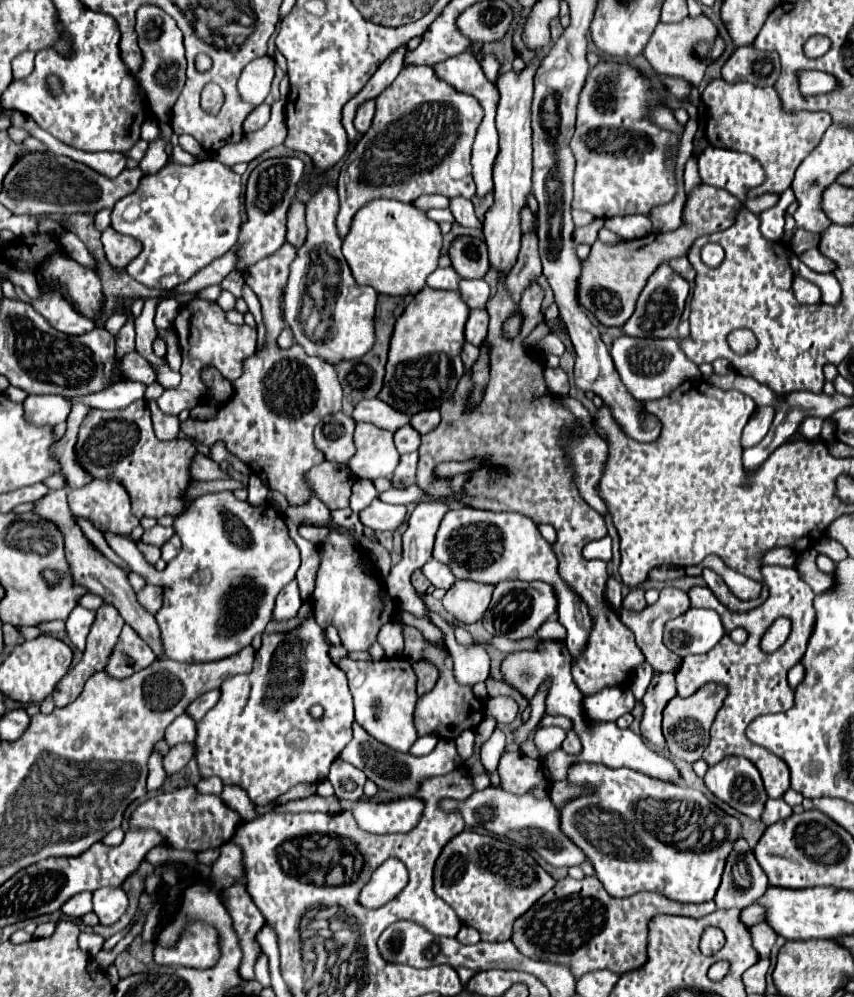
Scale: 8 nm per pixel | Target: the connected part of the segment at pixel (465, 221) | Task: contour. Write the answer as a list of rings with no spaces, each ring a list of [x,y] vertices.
[[[462,196],[450,198],[450,212],[454,214],[456,222],[462,226],[480,226],[480,220],[474,216],[472,202],[462,198]]]

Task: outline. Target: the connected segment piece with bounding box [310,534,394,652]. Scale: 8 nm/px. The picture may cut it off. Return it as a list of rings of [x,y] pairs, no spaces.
[[[330,534],[328,542],[320,546],[320,566],[318,566],[318,572],[316,572],[316,588],[314,588],[314,592],[310,596],[314,616],[316,616],[316,622],[320,624],[320,628],[322,628],[322,622],[336,626],[336,630],[338,630],[338,634],[342,638],[342,646],[348,652],[368,650],[372,646],[372,642],[376,642],[376,634],[378,634],[380,626],[390,622],[390,614],[394,612],[392,604],[384,604],[378,598],[378,590],[382,588],[382,582],[376,576],[366,576],[362,572],[360,564],[358,564],[358,558],[360,558],[360,550],[356,546],[352,546],[348,542],[348,538],[338,536],[338,534]]]

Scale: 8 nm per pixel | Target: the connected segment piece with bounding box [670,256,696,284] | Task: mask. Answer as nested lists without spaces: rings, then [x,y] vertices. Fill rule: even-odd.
[[[682,256],[682,258],[676,258],[676,260],[672,260],[670,262],[670,268],[676,272],[676,274],[680,274],[684,280],[688,280],[690,284],[694,282],[694,268],[688,264],[688,258],[686,256]]]

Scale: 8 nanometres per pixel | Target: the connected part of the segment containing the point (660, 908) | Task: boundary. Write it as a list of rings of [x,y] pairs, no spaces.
[[[570,876],[556,882],[528,912],[514,920],[512,942],[534,960],[570,966],[576,980],[588,972],[612,970],[618,976],[640,968],[646,960],[648,924],[658,914],[678,914],[702,918],[716,910],[714,902],[676,904],[656,892],[638,892],[630,898],[610,896],[596,876],[574,880]]]

